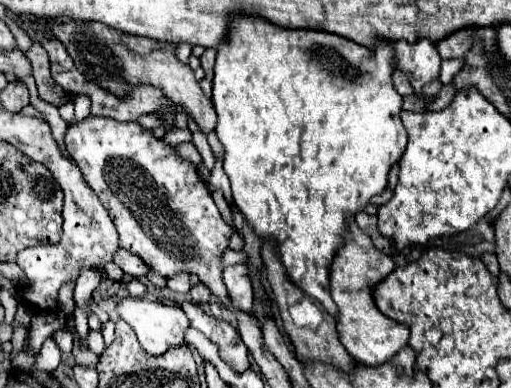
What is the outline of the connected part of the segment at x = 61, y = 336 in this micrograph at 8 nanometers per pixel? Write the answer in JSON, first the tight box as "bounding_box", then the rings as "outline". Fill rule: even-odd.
{"bounding_box":[52,329,72,353],"outline":[[[68,329],[56,331],[56,333],[52,335],[52,339],[54,339],[54,343],[60,347],[60,351],[64,351],[64,353],[70,353],[70,351],[72,351],[72,333],[70,333]]]}

